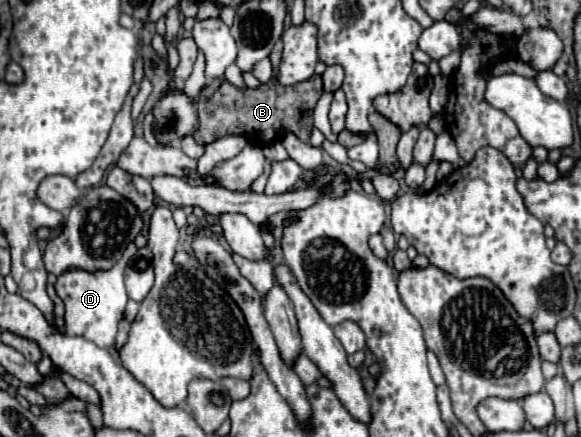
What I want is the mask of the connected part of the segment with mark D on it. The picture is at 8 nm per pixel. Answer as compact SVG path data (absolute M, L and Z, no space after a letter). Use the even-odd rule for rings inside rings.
M132 243L128 247L124 259L120 259L112 269L106 269L106 271L78 271L78 269L74 269L74 271L64 271L58 277L54 287L66 305L66 315L64 315L66 325L62 329L66 335L84 337L104 349L108 349L114 343L116 327L118 327L120 319L124 317L124 309L128 303L128 295L124 289L124 267L134 251L136 251L136 247Z

